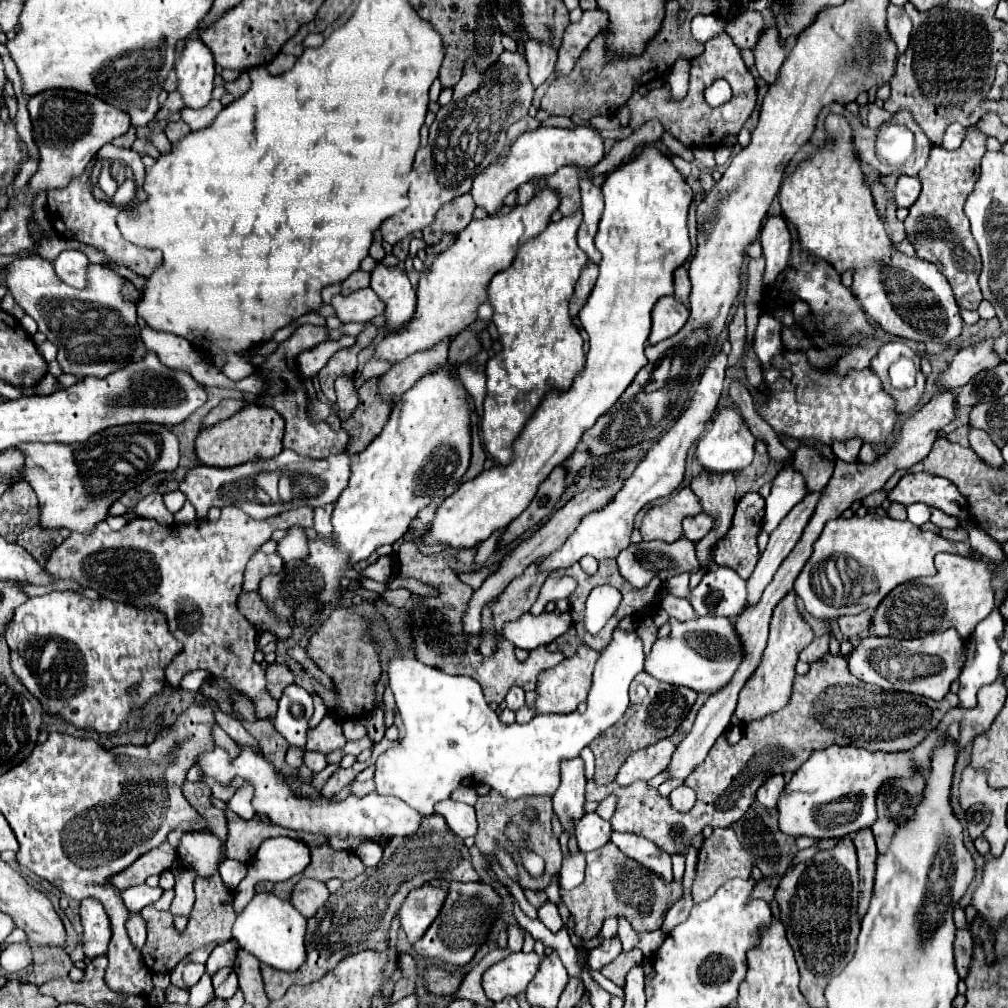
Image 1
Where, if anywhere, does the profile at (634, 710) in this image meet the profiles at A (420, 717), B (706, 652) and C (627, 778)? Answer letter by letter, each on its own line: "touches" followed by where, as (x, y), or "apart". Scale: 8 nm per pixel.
A: touches (623, 713)
B: touches (669, 682)
C: touches (635, 751)

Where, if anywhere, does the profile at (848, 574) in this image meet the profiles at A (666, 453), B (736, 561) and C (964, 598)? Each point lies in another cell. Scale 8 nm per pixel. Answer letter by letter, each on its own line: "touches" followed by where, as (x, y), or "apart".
A: apart
B: apart
C: touches (928, 575)

